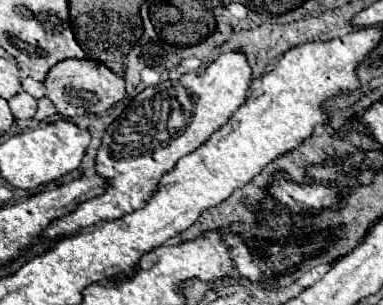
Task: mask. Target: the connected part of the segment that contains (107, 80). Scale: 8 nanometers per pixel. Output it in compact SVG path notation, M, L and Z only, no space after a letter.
M66 59L56 63L48 71L44 85L46 85L46 97L56 105L56 111L64 117L102 113L126 95L126 81L96 59Z

